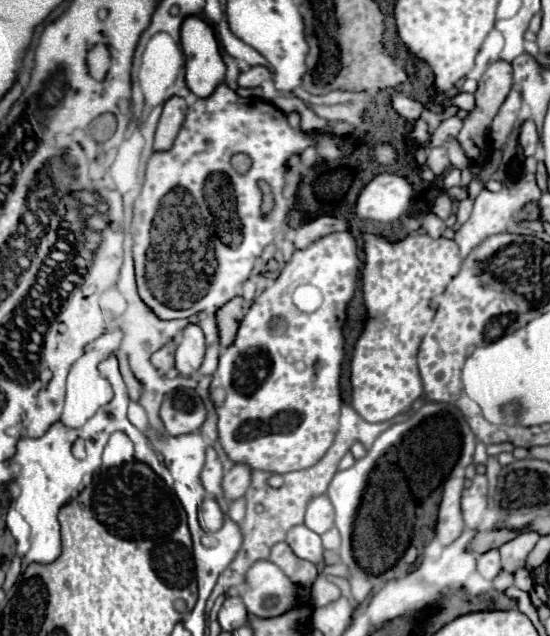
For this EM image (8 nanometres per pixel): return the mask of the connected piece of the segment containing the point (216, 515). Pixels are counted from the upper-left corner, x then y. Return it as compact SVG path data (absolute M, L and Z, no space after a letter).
M214 498L204 500L198 520L200 520L200 526L202 526L206 532L214 532L214 530L218 530L218 528L222 526L224 514L222 514L222 510L220 510L220 506L218 506L218 502L216 502Z

